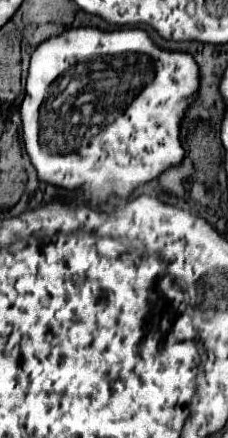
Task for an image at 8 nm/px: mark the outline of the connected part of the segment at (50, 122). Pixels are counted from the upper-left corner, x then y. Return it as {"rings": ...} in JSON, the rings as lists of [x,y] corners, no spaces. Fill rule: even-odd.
{"rings":[[[79,27],[79,29],[69,29],[57,37],[51,37],[43,41],[37,51],[31,57],[31,67],[29,67],[29,77],[25,85],[25,99],[21,103],[21,117],[23,117],[23,141],[25,141],[25,151],[31,157],[31,163],[37,169],[39,181],[63,187],[67,191],[81,191],[89,201],[105,201],[111,195],[117,197],[127,197],[131,191],[147,183],[151,179],[157,179],[165,169],[181,163],[183,159],[183,147],[179,141],[179,121],[187,109],[187,105],[193,101],[193,95],[199,89],[199,69],[197,63],[189,53],[181,51],[167,51],[157,47],[149,35],[143,29],[123,29],[123,31],[99,31],[93,27]]]}

